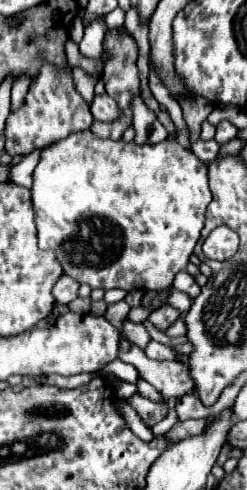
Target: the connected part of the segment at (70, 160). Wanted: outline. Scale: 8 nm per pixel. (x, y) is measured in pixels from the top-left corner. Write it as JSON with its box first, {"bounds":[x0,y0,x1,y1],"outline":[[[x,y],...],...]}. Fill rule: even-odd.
{"bounds":[31,131,211,291],"outline":[[[79,131],[41,149],[39,165],[33,171],[31,201],[39,247],[55,253],[65,275],[91,289],[107,291],[119,287],[125,291],[161,291],[187,267],[203,229],[211,191],[207,185],[207,165],[179,145],[177,139],[165,139],[157,145],[137,145],[133,141],[101,139],[91,131]]]}

